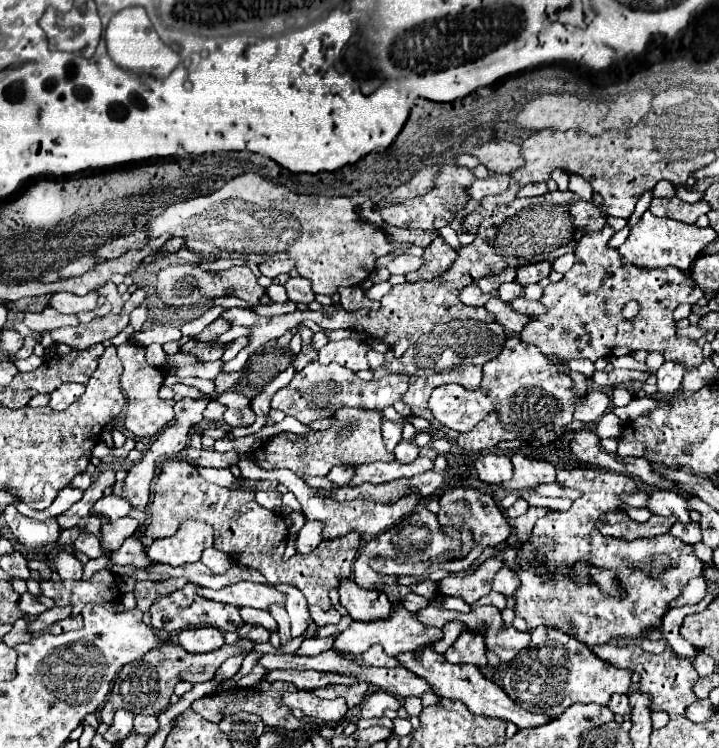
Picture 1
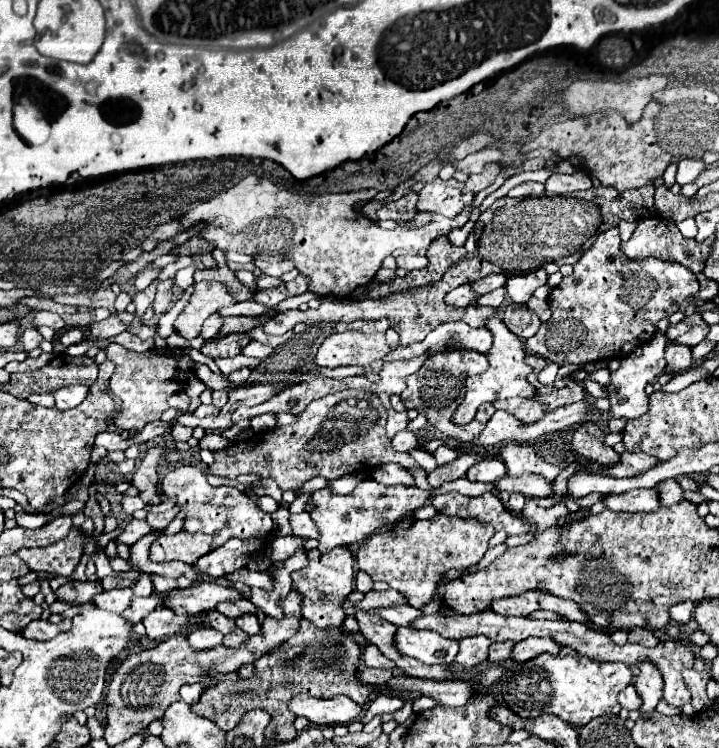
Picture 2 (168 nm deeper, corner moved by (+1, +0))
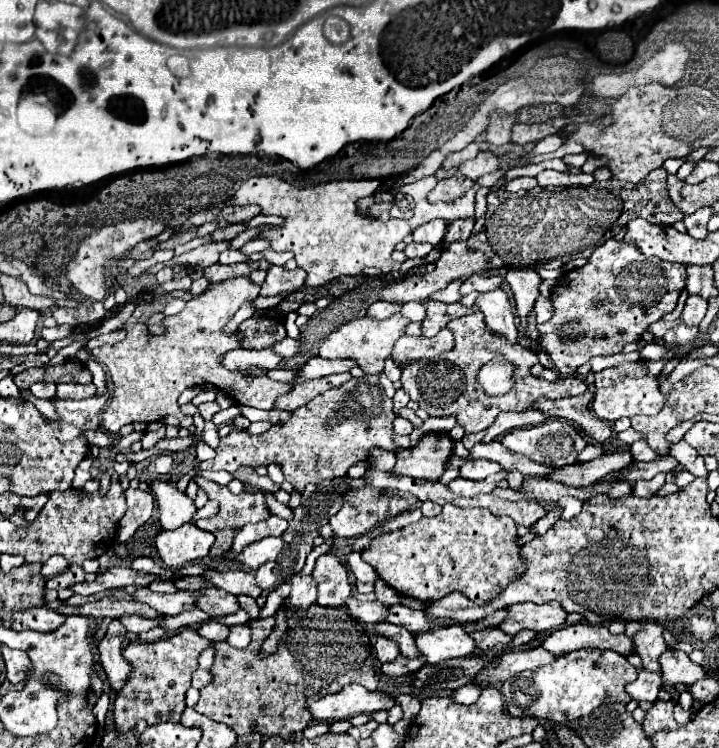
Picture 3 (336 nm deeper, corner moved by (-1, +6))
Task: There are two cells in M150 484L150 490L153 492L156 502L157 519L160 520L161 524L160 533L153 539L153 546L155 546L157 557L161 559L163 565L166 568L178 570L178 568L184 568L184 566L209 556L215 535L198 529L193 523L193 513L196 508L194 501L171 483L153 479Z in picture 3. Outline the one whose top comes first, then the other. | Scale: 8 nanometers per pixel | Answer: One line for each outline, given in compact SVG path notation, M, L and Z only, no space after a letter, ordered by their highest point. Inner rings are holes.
M151 480L150 490L156 502L156 515L161 530L176 530L182 525L193 524L196 505L171 483Z
M193 523L176 530L160 530L153 546L166 568L178 570L209 556L214 541L214 534L198 529Z

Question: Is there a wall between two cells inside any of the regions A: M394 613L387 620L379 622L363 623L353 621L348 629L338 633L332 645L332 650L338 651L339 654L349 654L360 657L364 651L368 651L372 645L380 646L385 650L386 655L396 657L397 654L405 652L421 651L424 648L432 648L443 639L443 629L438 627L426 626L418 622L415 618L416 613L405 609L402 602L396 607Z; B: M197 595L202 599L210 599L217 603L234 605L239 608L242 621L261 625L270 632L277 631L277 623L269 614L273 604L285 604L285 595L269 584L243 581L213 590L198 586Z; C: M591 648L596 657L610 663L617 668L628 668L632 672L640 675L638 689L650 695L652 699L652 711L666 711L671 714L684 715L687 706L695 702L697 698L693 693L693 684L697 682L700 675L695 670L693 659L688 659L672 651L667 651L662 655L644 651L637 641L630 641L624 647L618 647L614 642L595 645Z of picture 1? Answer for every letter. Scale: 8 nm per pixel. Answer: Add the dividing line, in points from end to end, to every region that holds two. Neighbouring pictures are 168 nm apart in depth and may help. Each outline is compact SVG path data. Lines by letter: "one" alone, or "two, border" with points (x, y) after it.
A: one
B: two, border (239, 608), (241, 606), (253, 606), (258, 609), (268, 610)
C: one

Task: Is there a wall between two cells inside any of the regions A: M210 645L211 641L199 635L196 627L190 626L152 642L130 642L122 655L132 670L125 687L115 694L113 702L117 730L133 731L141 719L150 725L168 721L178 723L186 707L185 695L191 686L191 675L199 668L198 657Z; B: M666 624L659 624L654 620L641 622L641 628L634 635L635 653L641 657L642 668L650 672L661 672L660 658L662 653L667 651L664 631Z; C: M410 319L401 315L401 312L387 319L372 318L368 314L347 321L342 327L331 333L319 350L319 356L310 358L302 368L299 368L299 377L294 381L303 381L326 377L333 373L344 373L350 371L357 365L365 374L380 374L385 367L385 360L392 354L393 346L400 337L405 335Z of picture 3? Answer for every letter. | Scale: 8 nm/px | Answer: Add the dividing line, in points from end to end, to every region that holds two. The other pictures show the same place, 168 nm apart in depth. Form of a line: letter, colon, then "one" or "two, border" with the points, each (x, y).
A: one
B: one
C: two, border (318, 356), (331, 359), (350, 359), (355, 364)

